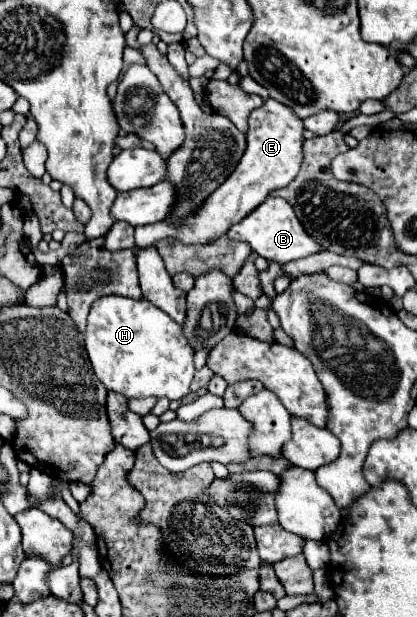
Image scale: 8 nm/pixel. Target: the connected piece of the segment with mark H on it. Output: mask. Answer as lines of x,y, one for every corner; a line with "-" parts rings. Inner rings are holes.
98,298
88,314
84,344
92,368
106,390
126,398
156,396
168,400
180,400
190,392
194,350
184,338
182,326
144,298

